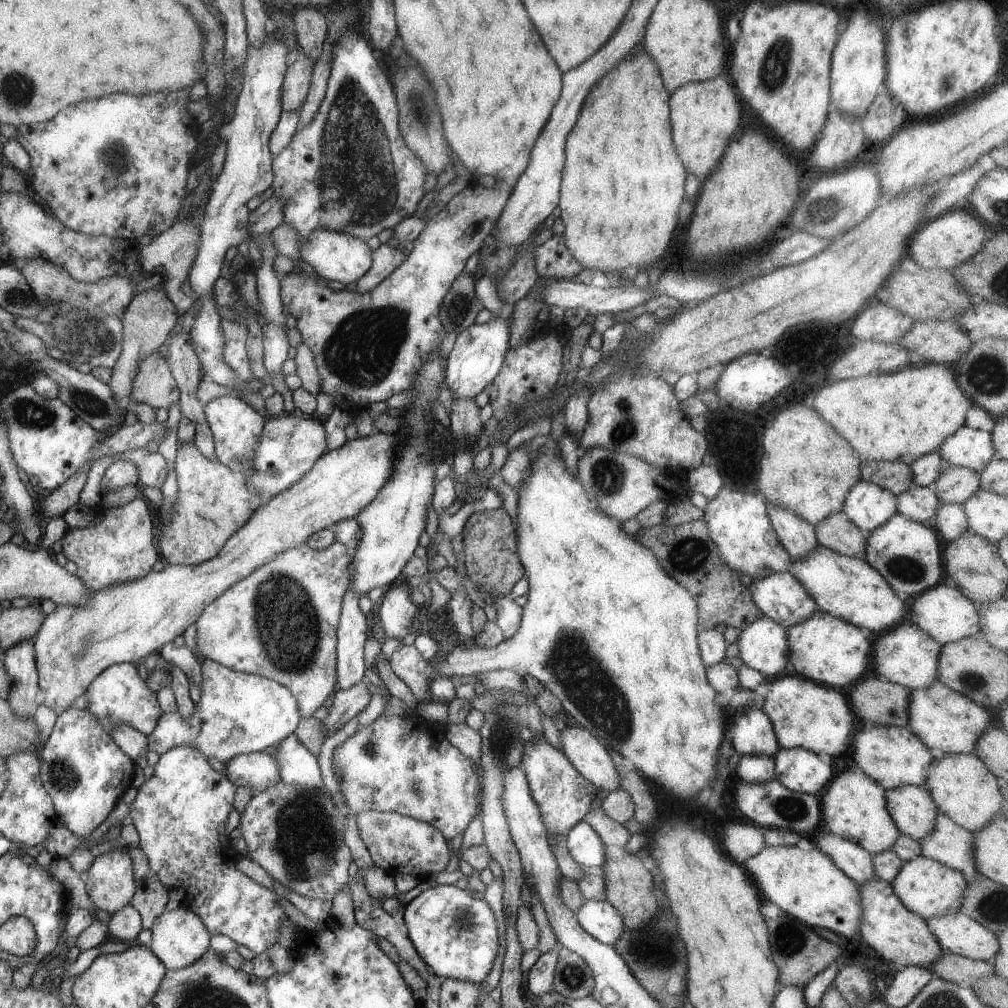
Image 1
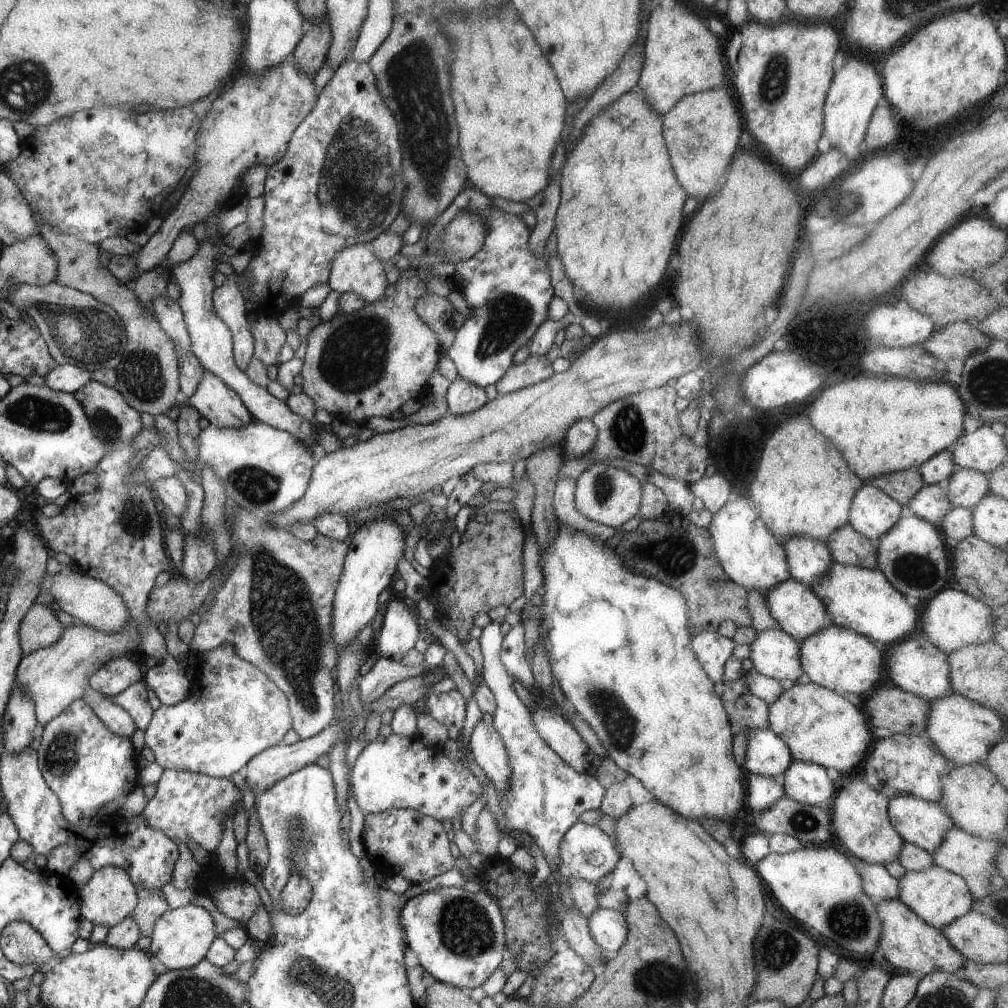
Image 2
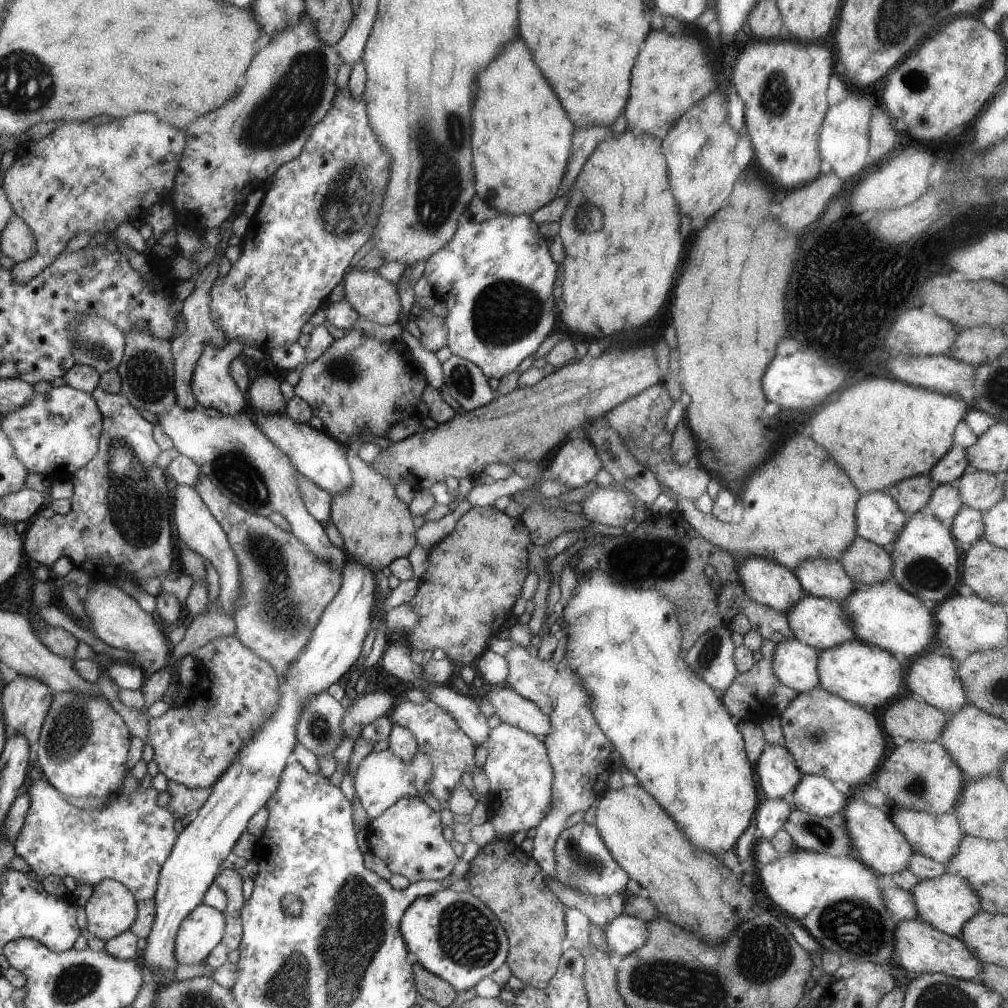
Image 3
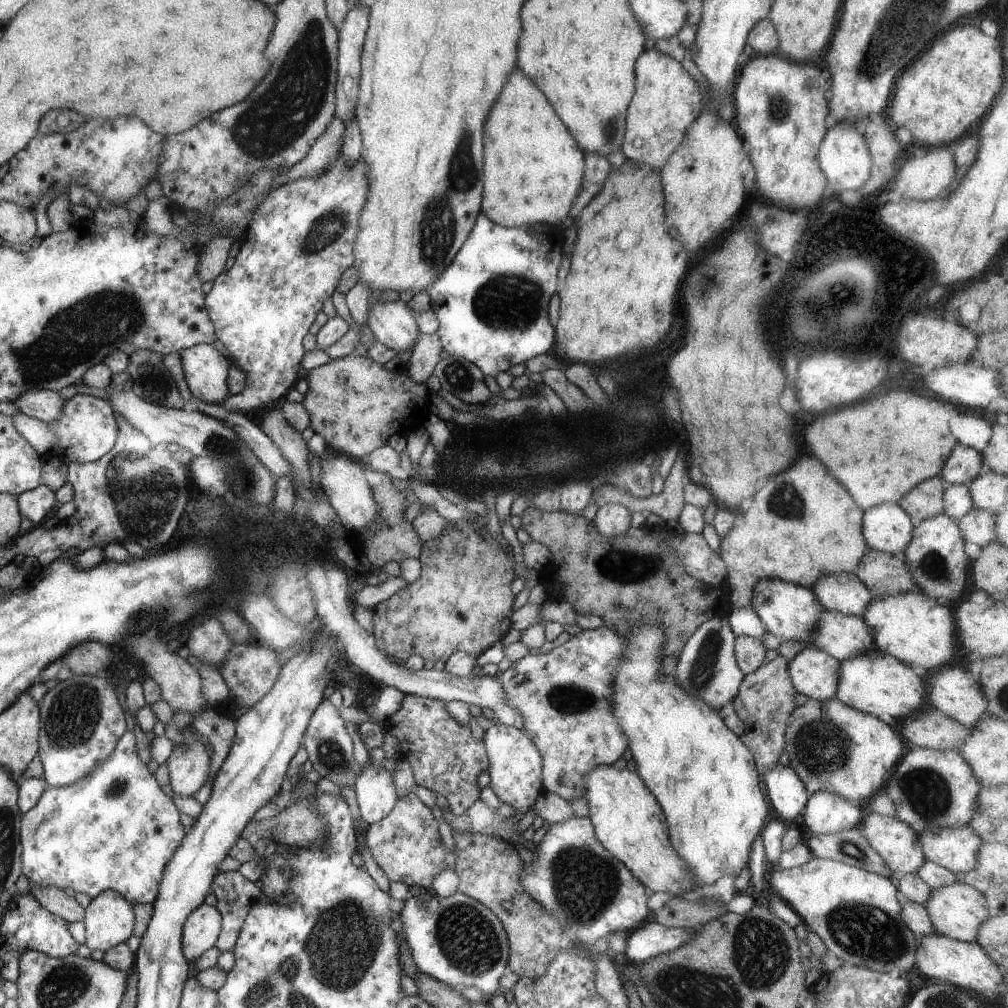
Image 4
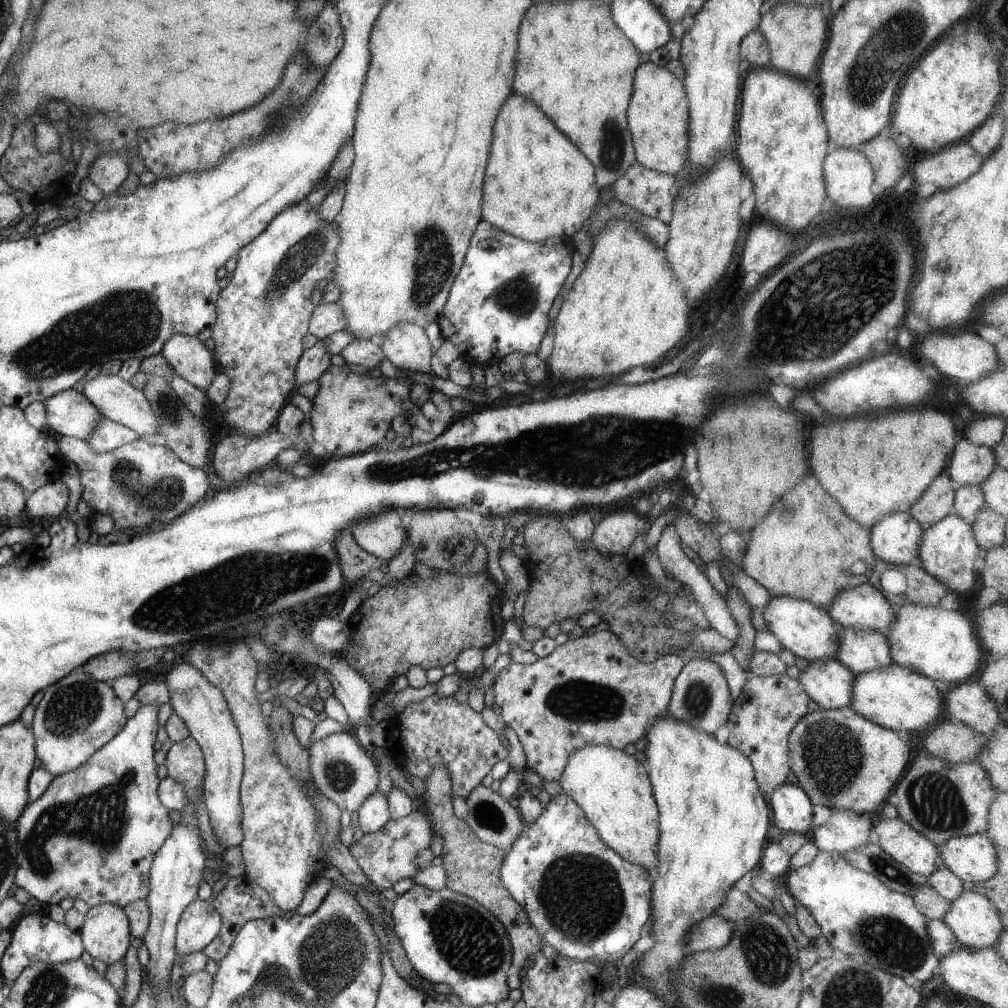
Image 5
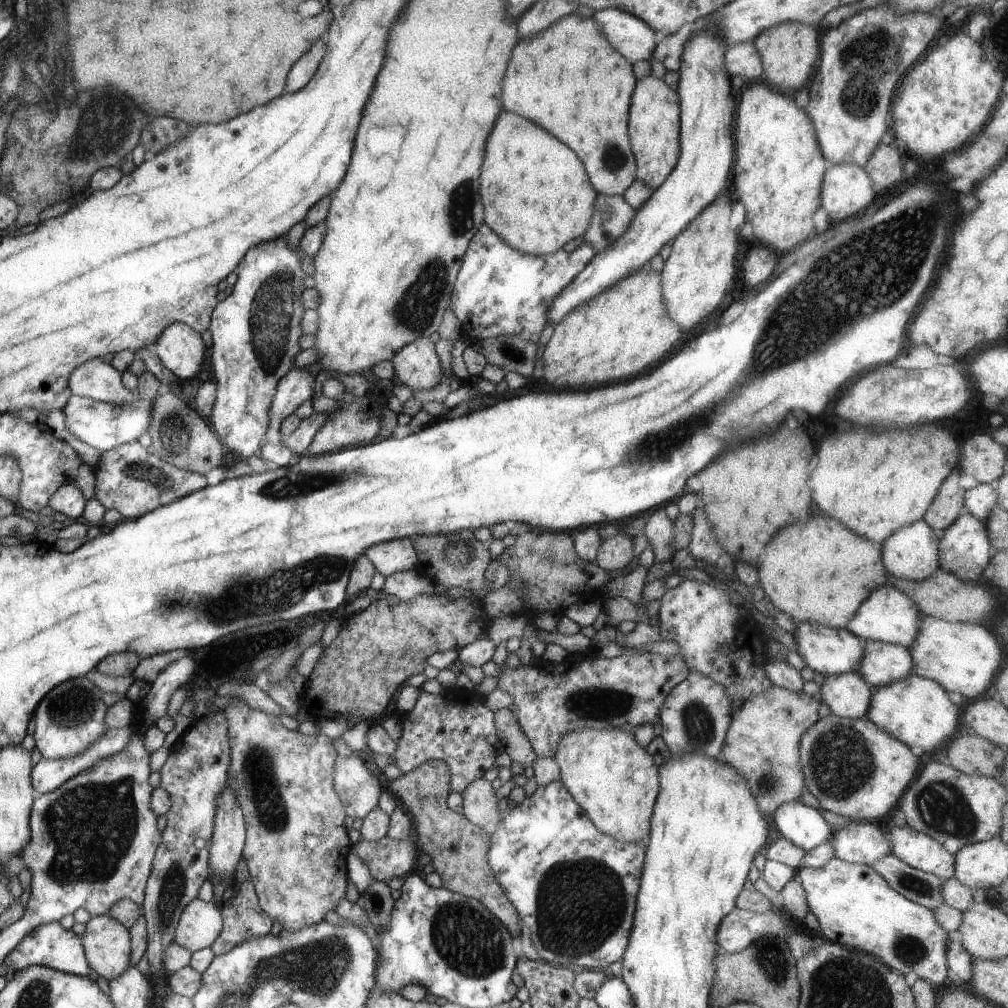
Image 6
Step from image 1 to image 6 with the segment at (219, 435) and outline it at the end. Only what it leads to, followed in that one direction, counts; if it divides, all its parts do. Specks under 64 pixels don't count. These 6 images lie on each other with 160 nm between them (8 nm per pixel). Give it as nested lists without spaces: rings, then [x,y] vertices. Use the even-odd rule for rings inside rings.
[[[182,323],[170,325],[158,337],[155,349],[162,364],[180,380],[192,380],[206,356],[200,333]]]

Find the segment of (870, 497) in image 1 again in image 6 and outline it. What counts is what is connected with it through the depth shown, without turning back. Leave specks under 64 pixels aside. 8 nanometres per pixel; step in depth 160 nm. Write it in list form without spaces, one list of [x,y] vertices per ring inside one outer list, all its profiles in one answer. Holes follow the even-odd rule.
[[[922,519],[895,530],[881,544],[881,559],[888,573],[901,579],[921,581],[928,578],[939,566],[937,550],[942,531],[930,528]]]

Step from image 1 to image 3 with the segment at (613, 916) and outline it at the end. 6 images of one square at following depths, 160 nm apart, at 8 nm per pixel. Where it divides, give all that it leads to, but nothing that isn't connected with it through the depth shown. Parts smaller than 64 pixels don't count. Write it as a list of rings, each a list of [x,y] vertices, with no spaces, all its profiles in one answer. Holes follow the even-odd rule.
[[[623,914],[618,916],[614,922],[608,922],[604,928],[604,936],[610,950],[621,958],[640,950],[648,940],[648,924]]]

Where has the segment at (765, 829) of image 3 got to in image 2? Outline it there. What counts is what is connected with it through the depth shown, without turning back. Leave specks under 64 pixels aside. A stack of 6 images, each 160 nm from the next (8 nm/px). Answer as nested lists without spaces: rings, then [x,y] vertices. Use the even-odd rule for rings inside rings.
[[[749,773],[746,775],[748,782],[748,806],[752,812],[768,810],[776,800],[785,796],[779,778],[760,776],[760,774]]]

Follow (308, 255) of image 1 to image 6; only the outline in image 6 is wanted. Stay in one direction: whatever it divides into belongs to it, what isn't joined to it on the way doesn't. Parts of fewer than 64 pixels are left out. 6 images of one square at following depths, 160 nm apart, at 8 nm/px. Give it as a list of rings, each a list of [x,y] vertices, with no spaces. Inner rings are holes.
[[[429,336],[410,341],[391,358],[398,380],[414,392],[434,388],[443,377],[442,367]]]

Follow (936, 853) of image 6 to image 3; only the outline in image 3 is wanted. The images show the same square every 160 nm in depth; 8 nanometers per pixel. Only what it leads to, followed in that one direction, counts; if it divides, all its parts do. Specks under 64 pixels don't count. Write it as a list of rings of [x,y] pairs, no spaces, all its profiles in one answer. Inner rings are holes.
[[[854,791],[848,798],[848,804],[842,815],[846,820],[848,836],[852,840],[852,856],[855,859],[874,870],[878,876],[896,874],[908,868],[908,862],[914,856],[914,850],[889,814],[870,806],[866,800],[862,800],[859,791]]]

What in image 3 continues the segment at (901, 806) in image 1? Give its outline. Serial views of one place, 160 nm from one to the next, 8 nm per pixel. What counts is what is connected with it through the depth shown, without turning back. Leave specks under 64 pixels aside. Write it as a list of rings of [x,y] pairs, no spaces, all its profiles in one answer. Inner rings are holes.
[[[894,808],[889,815],[896,827],[904,834],[904,838],[908,840],[908,844],[912,846],[914,853],[928,856],[944,866],[958,854],[958,846],[960,846],[962,838],[966,838],[958,818],[951,812],[936,816],[936,814],[928,814],[928,812]]]

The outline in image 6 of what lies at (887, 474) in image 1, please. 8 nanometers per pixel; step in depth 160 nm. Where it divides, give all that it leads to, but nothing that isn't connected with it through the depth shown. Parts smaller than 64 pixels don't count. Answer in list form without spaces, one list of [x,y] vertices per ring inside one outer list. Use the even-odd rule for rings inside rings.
[[[954,469],[941,484],[938,494],[922,515],[922,520],[934,530],[944,531],[964,512],[966,490],[958,484],[961,472]]]

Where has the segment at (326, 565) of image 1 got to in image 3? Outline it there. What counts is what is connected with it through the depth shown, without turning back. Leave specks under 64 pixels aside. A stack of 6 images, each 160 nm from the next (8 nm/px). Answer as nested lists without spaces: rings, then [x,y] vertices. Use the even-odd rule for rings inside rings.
[[[202,476],[194,489],[218,520],[238,558],[242,598],[238,598],[238,606],[230,614],[236,624],[235,637],[256,656],[270,662],[278,678],[282,678],[288,666],[302,654],[302,648],[306,648],[322,612],[338,594],[341,572],[312,554],[294,534],[274,525],[268,517],[238,507],[218,491],[208,476]],[[327,690],[320,692],[316,698],[310,698],[304,708],[306,710],[302,710],[302,716],[298,720],[298,743],[318,758],[326,757],[329,754],[334,756],[334,752],[344,740],[342,720],[344,720],[346,710],[342,708],[342,704],[338,700],[328,694]]]

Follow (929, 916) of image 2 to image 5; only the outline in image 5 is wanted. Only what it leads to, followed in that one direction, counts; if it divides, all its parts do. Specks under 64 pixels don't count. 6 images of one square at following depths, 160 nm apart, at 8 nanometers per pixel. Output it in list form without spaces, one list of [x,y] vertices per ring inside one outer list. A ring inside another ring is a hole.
[[[965,890],[954,900],[950,902],[950,912],[944,916],[944,923],[948,926],[954,937],[960,945],[970,950],[982,950],[982,948],[996,948],[1000,934],[1004,932],[1004,924],[1000,918],[1000,912],[996,906],[986,898],[973,892],[973,890]]]

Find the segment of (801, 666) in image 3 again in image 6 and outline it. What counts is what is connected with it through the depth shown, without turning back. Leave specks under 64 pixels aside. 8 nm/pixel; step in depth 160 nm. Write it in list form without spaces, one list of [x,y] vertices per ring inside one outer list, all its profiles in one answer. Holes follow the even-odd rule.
[[[856,671],[828,675],[820,685],[821,702],[827,704],[831,712],[839,717],[862,718],[874,689]]]

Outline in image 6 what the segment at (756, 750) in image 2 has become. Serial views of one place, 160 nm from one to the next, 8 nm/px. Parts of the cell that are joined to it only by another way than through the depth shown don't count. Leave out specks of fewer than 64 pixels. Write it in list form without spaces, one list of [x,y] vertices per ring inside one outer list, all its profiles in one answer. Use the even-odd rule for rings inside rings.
[[[802,801],[782,803],[773,812],[772,820],[784,838],[806,852],[830,840],[834,830],[818,809],[807,806]]]

